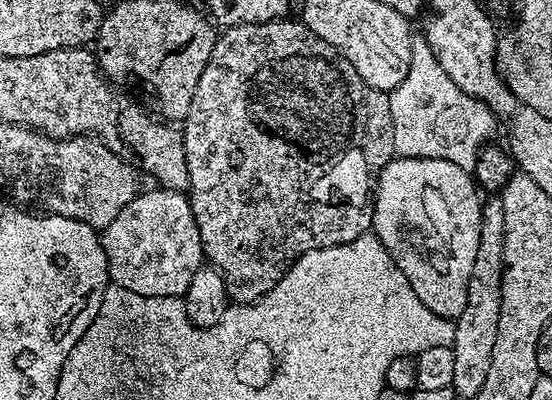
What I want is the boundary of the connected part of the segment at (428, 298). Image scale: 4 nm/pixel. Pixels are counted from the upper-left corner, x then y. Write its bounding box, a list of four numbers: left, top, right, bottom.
[372,157,481,321]

